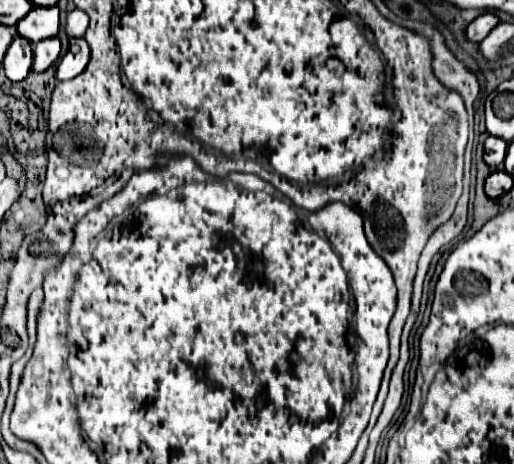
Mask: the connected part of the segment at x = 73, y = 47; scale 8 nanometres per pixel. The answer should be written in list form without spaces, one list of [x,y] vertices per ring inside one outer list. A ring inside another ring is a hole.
[[[70,38],[70,48],[66,56],[56,66],[56,78],[58,80],[72,80],[80,72],[84,72],[86,64],[90,60],[90,48],[84,38]]]

